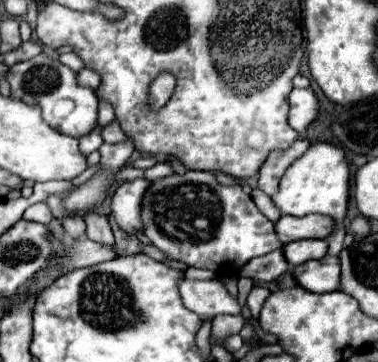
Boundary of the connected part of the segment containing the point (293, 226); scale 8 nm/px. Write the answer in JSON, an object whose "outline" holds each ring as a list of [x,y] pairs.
{"outline":[[[282,215],[276,221],[276,235],[286,245],[298,239],[326,239],[334,229],[334,221],[326,215],[290,217]]]}

